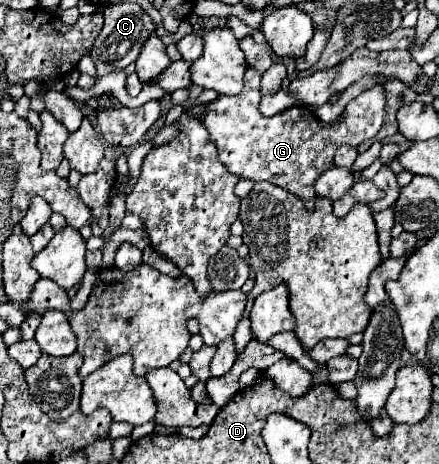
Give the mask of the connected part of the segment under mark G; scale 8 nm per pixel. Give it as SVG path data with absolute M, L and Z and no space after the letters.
M249 65L245 71L243 93L239 93L237 97L221 95L215 101L207 103L205 111L201 115L201 123L207 127L211 141L217 145L219 159L227 165L227 169L233 175L251 179L251 181L271 181L271 183L287 189L289 193L297 195L303 201L315 199L313 183L325 169L329 169L333 165L333 155L335 155L337 147L359 145L363 141L369 141L385 121L385 91L383 91L383 85L379 85L379 83L375 83L371 89L363 91L359 97L349 101L337 121L321 123L311 109L307 111L307 107L289 107L283 113L277 113L273 117L263 117L259 111L259 101L261 101L259 81L261 81L261 73L253 65Z

